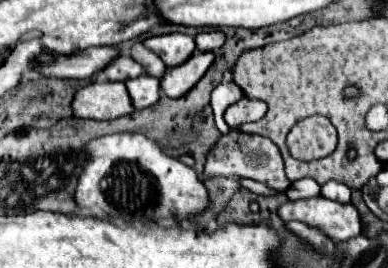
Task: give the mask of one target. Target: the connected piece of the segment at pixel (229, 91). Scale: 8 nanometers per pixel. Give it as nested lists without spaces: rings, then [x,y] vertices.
[[[227,71],[223,81],[213,89],[211,93],[211,109],[213,109],[213,115],[216,127],[223,134],[229,133],[232,129],[225,123],[224,113],[225,109],[229,105],[233,105],[233,101],[239,101],[243,97],[243,91],[235,85],[233,81],[233,73]]]

